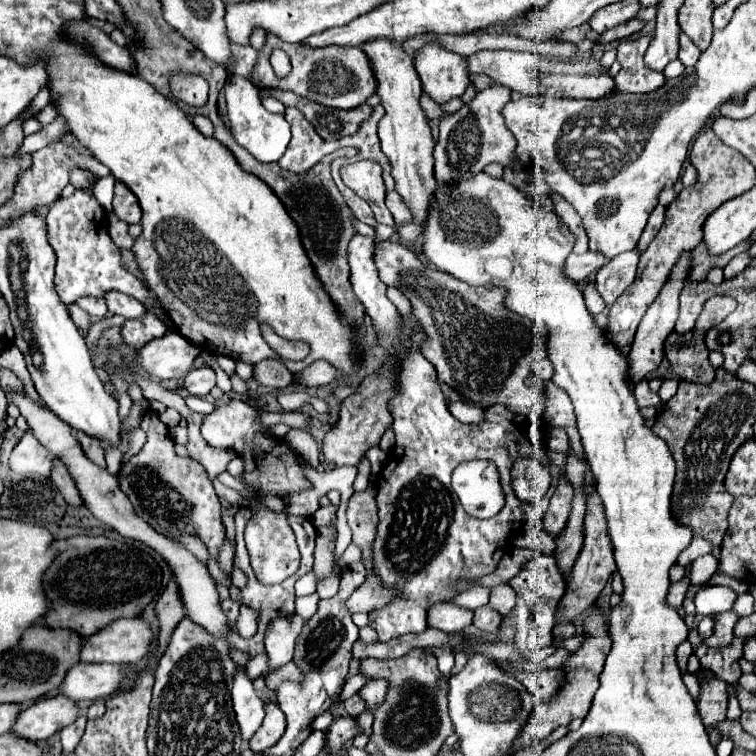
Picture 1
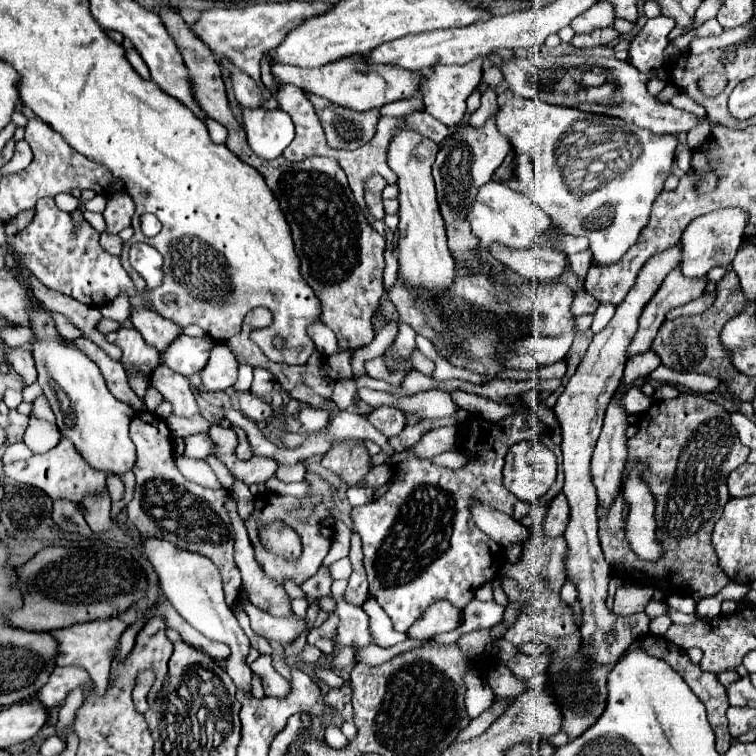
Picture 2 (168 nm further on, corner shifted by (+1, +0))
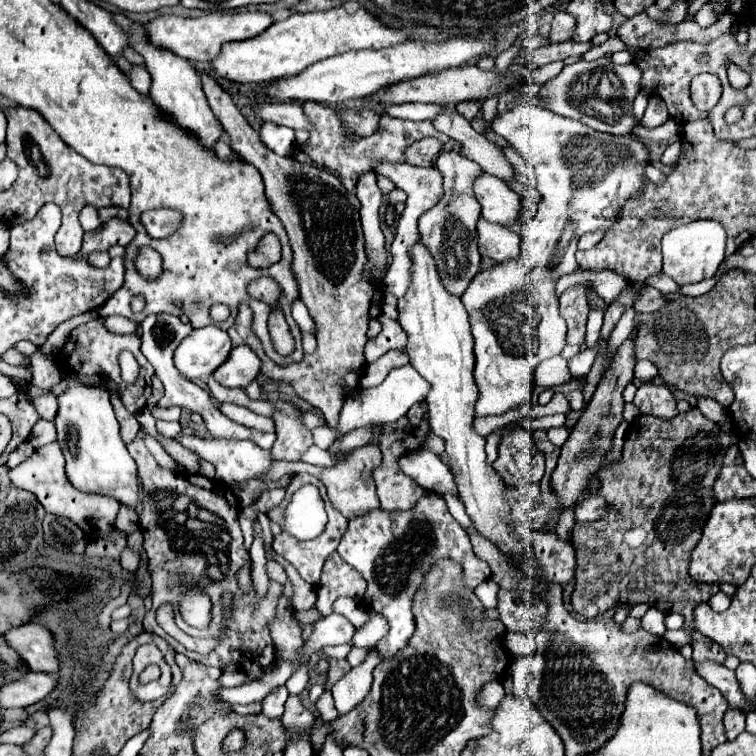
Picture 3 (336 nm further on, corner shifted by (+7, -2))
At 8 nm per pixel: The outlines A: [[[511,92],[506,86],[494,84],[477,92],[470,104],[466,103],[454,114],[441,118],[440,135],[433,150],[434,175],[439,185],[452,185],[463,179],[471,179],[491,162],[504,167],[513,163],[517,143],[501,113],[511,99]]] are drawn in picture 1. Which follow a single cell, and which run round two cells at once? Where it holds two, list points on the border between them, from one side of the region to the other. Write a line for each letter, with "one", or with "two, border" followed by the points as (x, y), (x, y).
A: one

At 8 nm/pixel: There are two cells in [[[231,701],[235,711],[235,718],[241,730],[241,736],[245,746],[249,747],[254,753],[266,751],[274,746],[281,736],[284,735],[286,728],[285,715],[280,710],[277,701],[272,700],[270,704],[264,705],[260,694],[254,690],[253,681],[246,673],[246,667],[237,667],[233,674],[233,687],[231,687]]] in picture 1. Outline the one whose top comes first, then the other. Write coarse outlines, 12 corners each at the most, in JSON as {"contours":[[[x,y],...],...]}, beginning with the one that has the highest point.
{"contours":[[[246,667],[234,671],[231,701],[243,743],[257,733],[264,701]],[[277,701],[266,704],[264,721],[245,746],[266,751],[284,735]]]}

